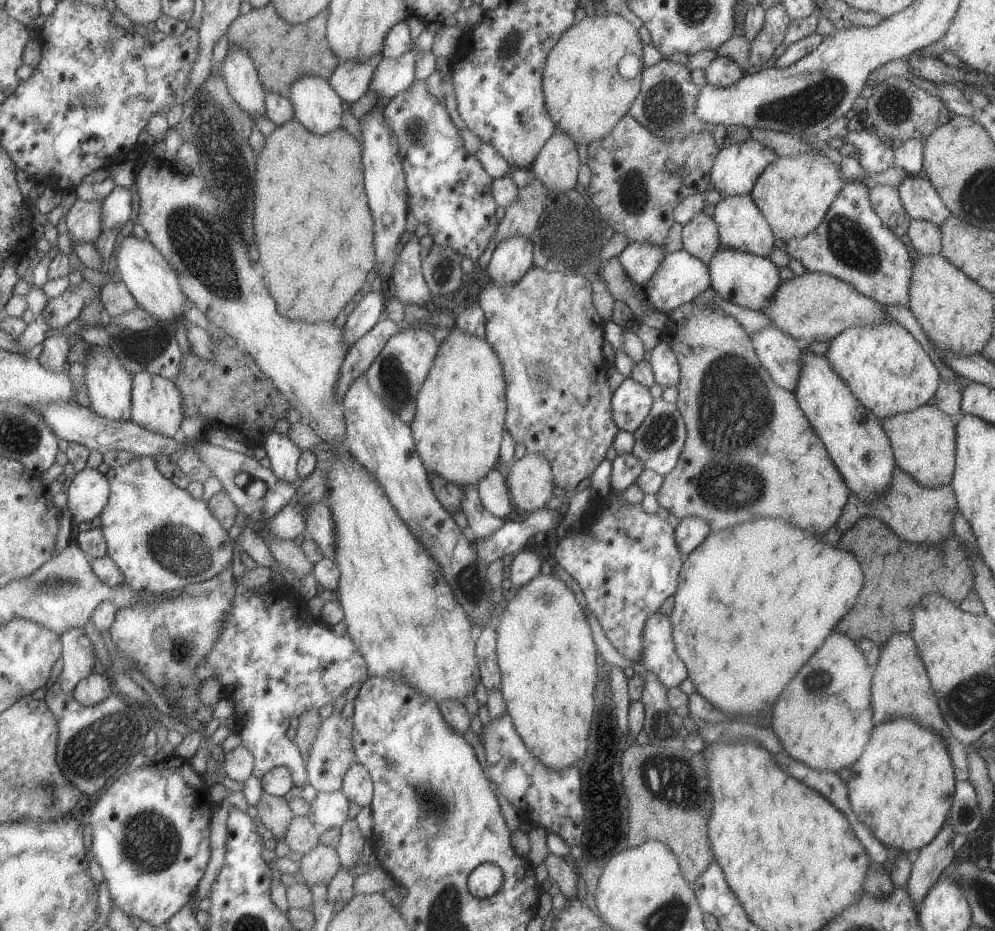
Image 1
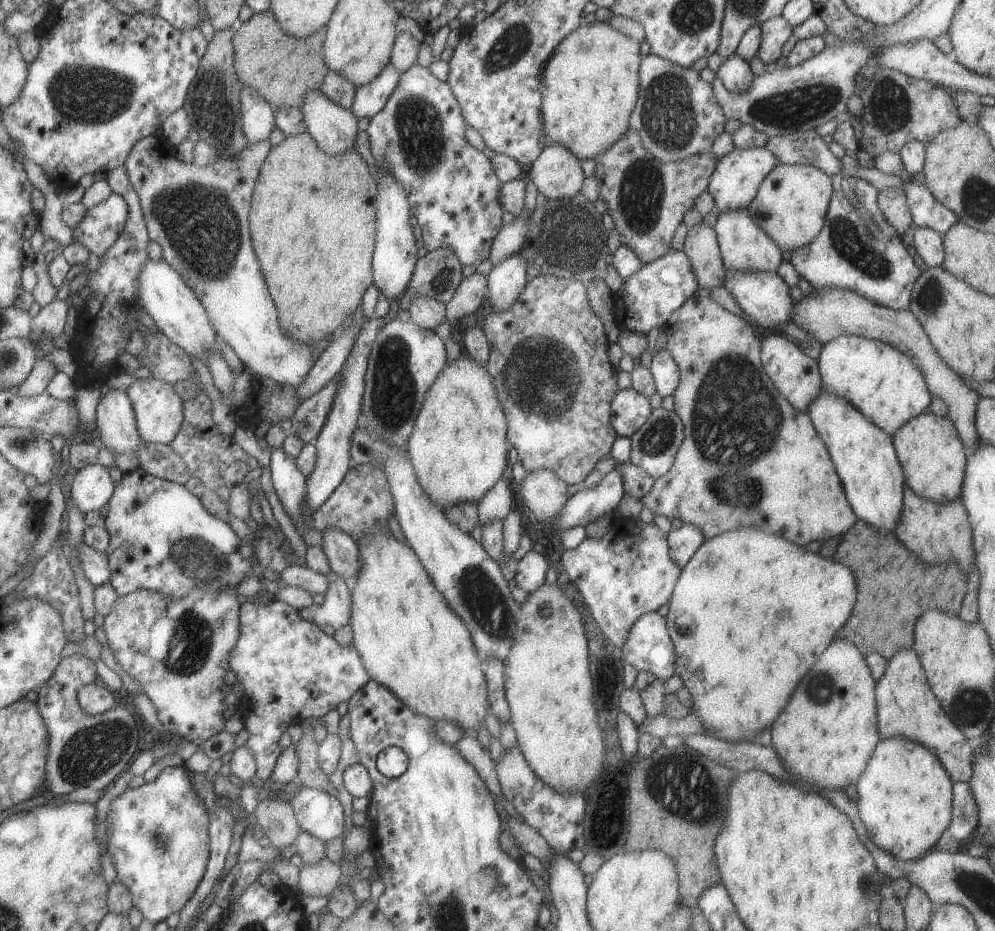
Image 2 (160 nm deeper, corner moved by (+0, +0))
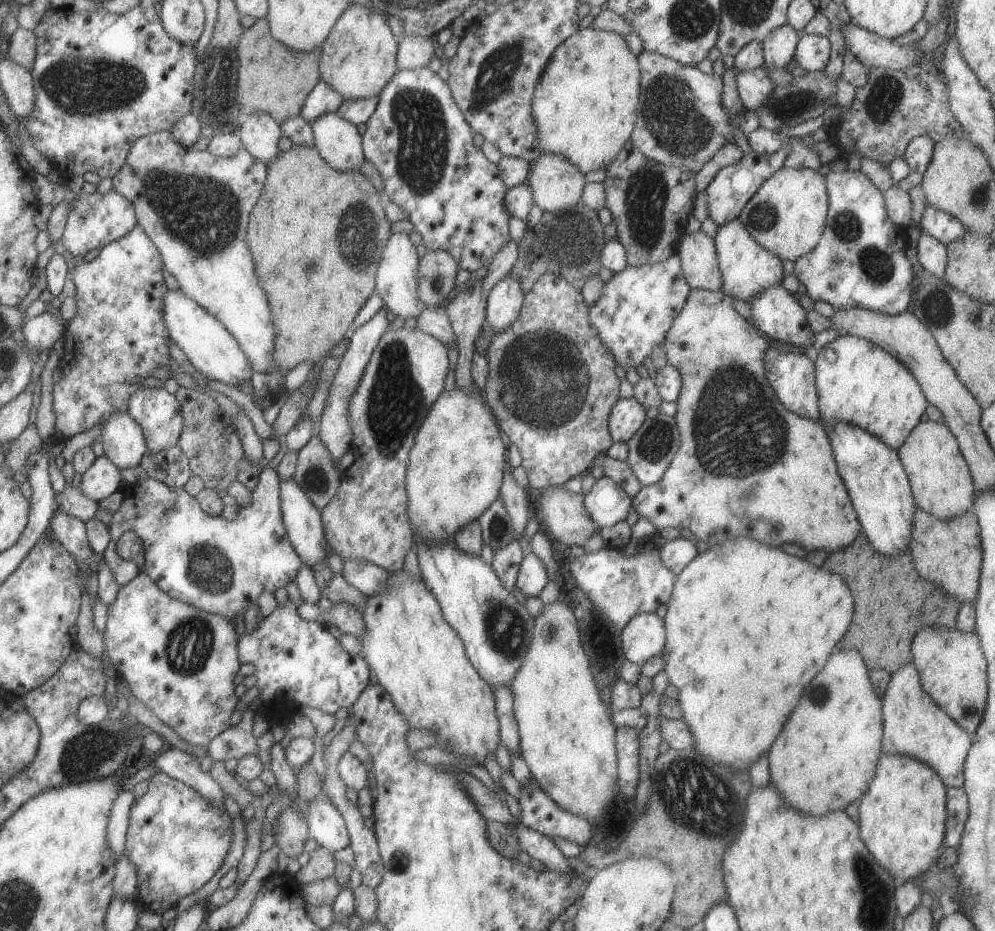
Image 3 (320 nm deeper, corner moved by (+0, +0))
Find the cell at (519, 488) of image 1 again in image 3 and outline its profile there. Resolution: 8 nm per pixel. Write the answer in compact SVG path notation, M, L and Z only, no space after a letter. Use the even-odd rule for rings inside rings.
M549 487L540 494L539 507L534 511L540 520L541 528L551 532L551 536L563 546L583 546L585 540L597 533L599 528L585 510L582 493L572 493L561 487Z

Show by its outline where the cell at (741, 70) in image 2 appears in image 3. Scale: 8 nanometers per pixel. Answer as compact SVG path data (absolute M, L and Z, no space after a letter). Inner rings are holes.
M763 67L748 71L734 70L735 86L742 108L756 111L772 95L774 84Z

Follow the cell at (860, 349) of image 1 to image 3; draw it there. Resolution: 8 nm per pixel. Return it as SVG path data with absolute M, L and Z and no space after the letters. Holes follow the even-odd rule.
M840 335L817 350L813 364L818 421L823 428L836 421L847 423L876 436L896 452L928 405L907 367L868 340Z

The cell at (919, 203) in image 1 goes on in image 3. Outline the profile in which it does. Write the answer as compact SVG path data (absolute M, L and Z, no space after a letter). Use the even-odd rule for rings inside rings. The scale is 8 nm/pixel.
M929 205L925 207L927 208L925 208L920 221L922 232L931 235L945 246L948 242L960 239L967 234L966 228L955 217L946 212L935 210Z

